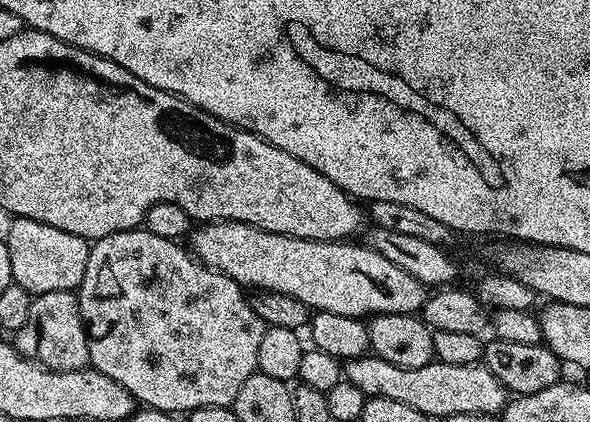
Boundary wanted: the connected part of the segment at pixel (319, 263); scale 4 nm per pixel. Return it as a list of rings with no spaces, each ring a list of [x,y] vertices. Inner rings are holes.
[[[207,221],[196,226],[189,236],[189,250],[200,263],[223,271],[244,289],[272,291],[297,297],[312,312],[328,311],[341,317],[363,319],[376,315],[419,315],[423,310],[429,291],[413,273],[405,273],[393,261],[381,257],[371,246],[351,241],[317,241],[302,239],[281,233],[269,233],[260,227],[237,221]]]

